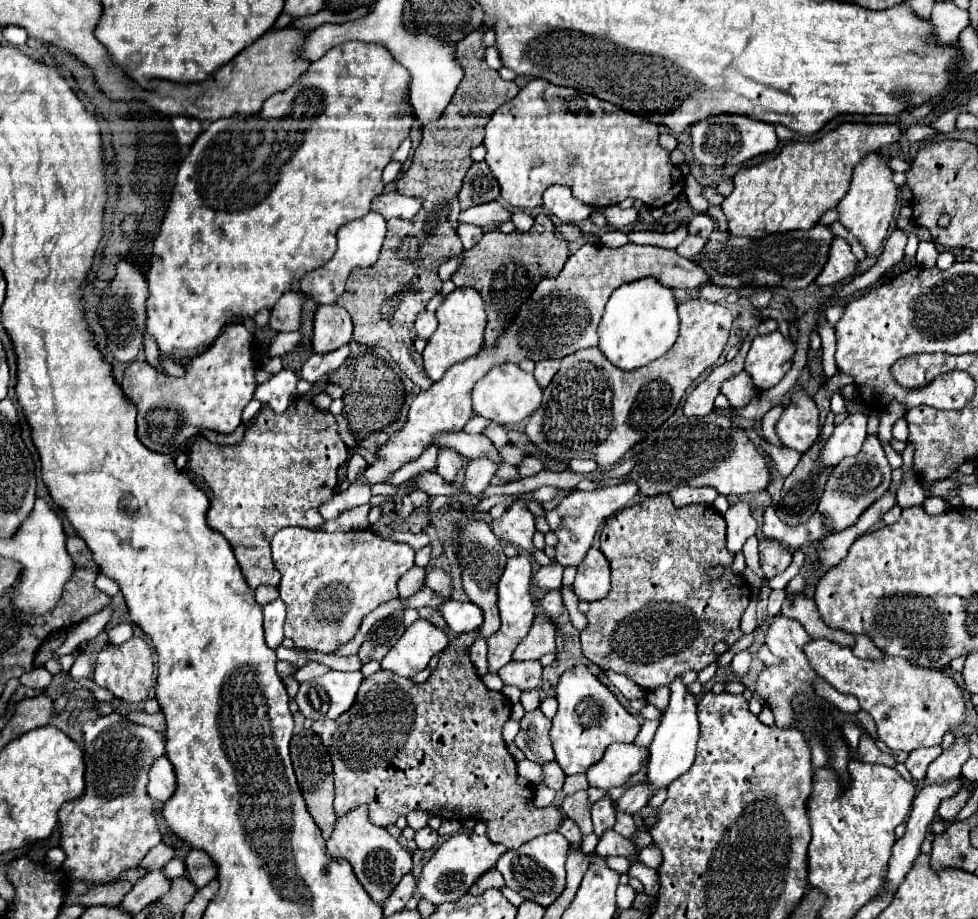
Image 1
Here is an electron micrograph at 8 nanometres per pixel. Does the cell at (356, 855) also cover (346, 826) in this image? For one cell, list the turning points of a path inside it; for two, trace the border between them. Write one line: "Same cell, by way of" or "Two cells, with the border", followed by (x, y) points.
Same cell, by way of (360, 851)

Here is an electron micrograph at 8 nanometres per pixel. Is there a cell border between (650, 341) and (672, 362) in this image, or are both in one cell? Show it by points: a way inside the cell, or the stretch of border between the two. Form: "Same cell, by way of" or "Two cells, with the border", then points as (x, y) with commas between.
Two cells, with the border (638, 368), (644, 367), (656, 361), (659, 357), (664, 356), (665, 353), (668, 353), (669, 349), (673, 348), (680, 331)

